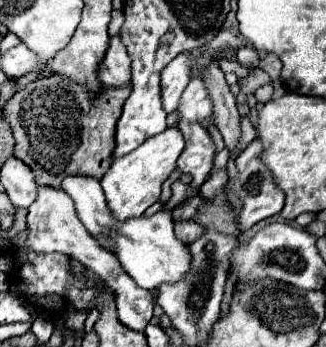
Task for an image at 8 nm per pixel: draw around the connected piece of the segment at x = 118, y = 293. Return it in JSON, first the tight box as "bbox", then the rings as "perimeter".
{"bbox":[27,186,153,330],"perimeter":[[[39,186],[39,196],[29,206],[27,222],[29,222],[27,248],[31,248],[33,252],[39,252],[39,254],[61,252],[61,254],[67,254],[67,256],[79,260],[85,268],[95,272],[105,286],[109,286],[115,292],[115,304],[117,304],[119,320],[131,330],[145,330],[145,326],[153,318],[153,296],[151,296],[151,292],[139,288],[121,270],[117,258],[111,252],[107,252],[105,248],[101,248],[99,242],[87,232],[87,228],[83,228],[81,220],[77,218],[73,200],[63,190],[49,188],[49,186]]]}

